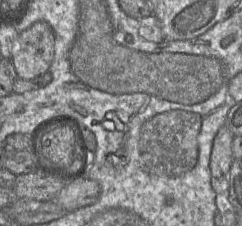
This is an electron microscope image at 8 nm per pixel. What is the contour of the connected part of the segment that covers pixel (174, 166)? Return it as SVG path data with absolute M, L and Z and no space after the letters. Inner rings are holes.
M170 110L157 114L141 127L139 150L141 167L149 174L181 176L192 170L198 161L198 135L203 117L184 110Z

